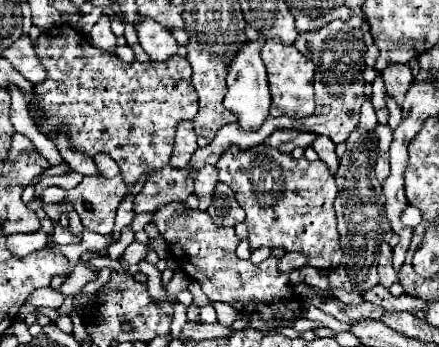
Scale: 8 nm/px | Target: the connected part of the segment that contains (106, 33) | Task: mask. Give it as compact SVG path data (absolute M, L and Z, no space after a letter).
M102 16L100 22L92 28L90 42L92 42L92 46L96 46L100 50L106 50L106 52L114 52L116 50L116 36L110 30L110 20L106 16Z

